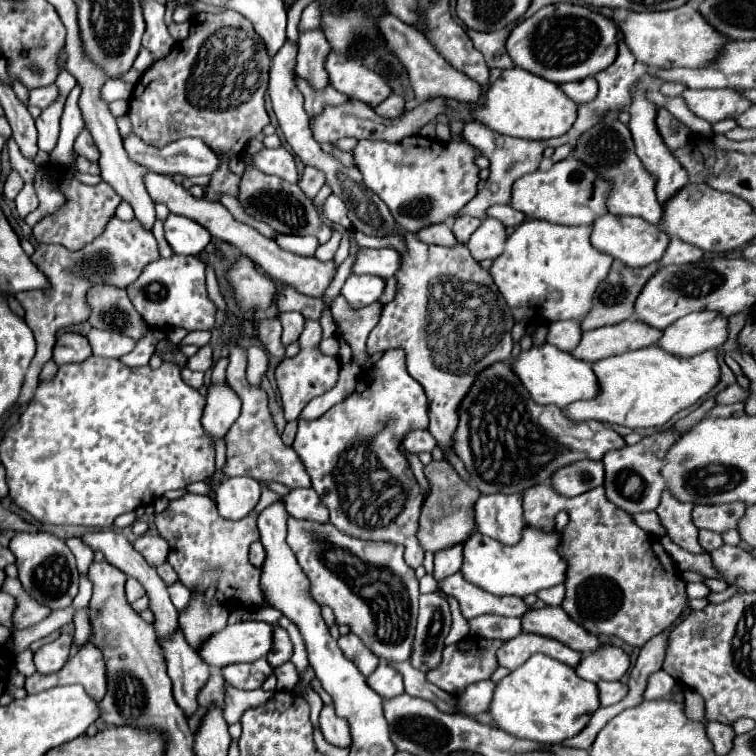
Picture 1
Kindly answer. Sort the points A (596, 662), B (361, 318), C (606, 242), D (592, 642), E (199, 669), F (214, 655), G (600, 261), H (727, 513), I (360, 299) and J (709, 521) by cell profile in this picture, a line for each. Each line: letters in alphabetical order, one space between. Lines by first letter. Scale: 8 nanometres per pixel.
A
B
C
D
E
F
G
H J
I

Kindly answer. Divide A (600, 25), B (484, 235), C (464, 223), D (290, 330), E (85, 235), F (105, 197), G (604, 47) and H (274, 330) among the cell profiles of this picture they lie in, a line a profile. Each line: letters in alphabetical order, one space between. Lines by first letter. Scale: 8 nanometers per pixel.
A G
B
C
D
E F
H

